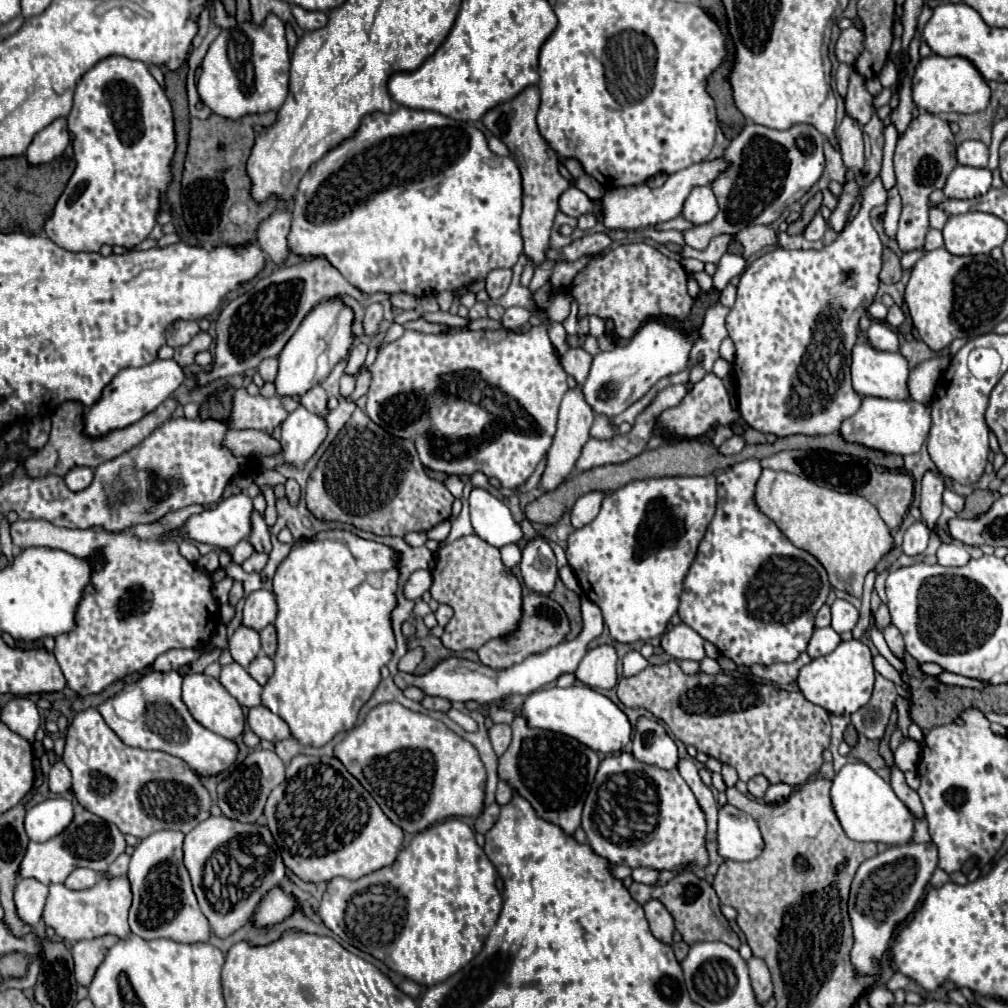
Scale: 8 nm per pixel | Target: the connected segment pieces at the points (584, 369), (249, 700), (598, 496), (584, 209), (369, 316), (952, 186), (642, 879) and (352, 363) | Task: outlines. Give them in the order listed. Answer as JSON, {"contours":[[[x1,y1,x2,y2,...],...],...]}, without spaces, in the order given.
{"contours":[[[574,347,566,355,562,355,562,363,564,363,566,373,574,375,576,381,582,385,586,381,586,377,588,377,592,355,586,353,582,347]],[[230,663,226,667,222,667,220,673,220,683,226,687,226,691,242,705,242,707,256,707,260,705,260,693,262,687,258,681,254,681,248,671,238,665,238,663]],[[590,491,582,497,578,497,578,501,574,503,572,511,570,511,570,517,572,517,572,525,574,527,584,527,586,523,590,523,598,511,600,511,600,505,604,501,604,491]],[[570,187,560,197,560,211,570,217,580,217,586,213,592,213,598,221,602,221,602,201,590,199,586,193,582,193,578,187]],[[380,303,368,305,366,315,364,315,364,331,366,331,366,335,374,335,378,331,380,321,382,321,382,305]],[[958,165,944,185,944,195,948,199,972,199,984,195,990,189,990,183,992,183,990,169]],[[638,867,632,871,632,879,636,883,646,883,646,885,652,885,656,879,658,879,658,871,652,871,648,867]],[[366,343,354,345,352,351,350,351,350,357,348,357,348,365,344,369,344,375,356,375,360,371,360,367,364,365,366,353,368,353,368,345]]]}

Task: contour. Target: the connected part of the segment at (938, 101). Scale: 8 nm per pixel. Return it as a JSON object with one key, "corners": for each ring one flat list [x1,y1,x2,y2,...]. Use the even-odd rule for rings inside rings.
{"corners":[[930,55,920,59,912,79,912,91,914,103,930,113,976,113,984,111,990,103,988,83,966,57]]}

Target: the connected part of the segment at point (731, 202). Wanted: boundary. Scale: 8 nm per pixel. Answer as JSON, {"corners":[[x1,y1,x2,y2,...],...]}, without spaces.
{"corners":[[746,125,742,133,732,139,724,151,732,159,732,171,720,175,712,183,712,191,718,199,720,213,708,225,695,226,684,231,686,245,694,249,706,249,708,241,720,233,734,235,750,225,774,223,788,205,796,203,824,171,824,135,808,125,796,125,788,131,776,131,764,125]]}

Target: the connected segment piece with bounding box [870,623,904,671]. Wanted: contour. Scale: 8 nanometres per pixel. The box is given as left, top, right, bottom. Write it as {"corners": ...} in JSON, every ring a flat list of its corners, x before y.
{"corners":[[872,623,870,625,870,639,872,639,872,643,874,643,874,647,878,649,878,653,892,665,892,667,896,667,896,669,904,669,904,663,888,649,888,645,886,645,886,641,884,641,884,635,882,635,882,631]]}

